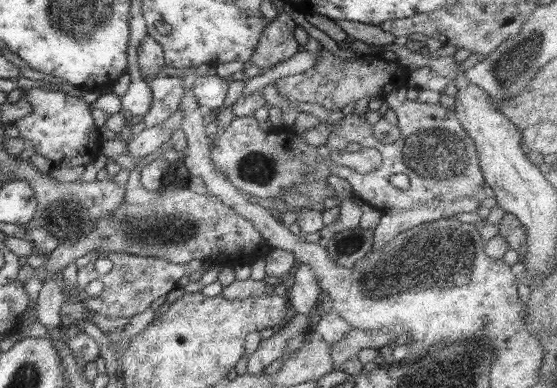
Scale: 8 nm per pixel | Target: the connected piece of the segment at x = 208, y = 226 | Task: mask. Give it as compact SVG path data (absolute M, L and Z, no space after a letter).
M168 173L162 188L154 192L160 193L156 202L146 206L122 203L118 209L100 218L90 234L76 241L62 240L40 267L34 268L28 264L20 266L17 280L26 283L31 277L38 277L44 282L47 275L62 272L67 265L91 251L100 251L102 255L124 253L186 265L192 260L200 260L230 268L238 264L251 265L256 261L265 243L254 224L238 216L236 211L210 192L207 191L205 195L193 193L188 188L187 180Z

